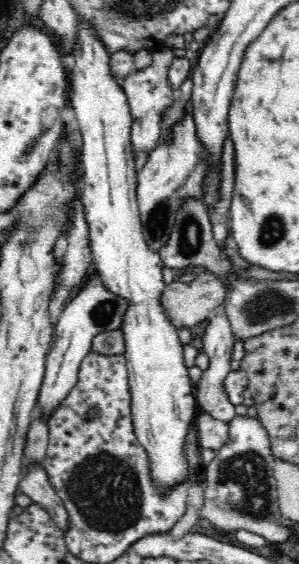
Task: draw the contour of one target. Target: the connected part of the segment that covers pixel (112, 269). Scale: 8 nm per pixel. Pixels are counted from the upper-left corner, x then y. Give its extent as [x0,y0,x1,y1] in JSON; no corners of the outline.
[69,23,200,490]

